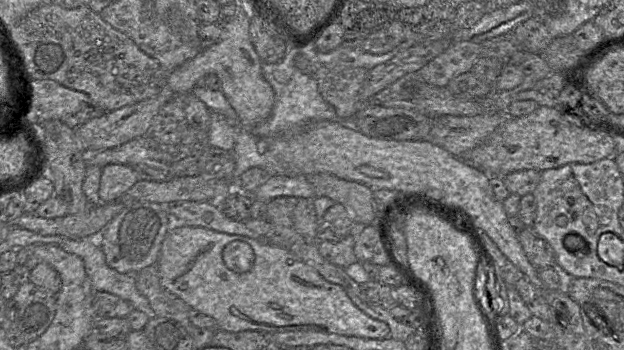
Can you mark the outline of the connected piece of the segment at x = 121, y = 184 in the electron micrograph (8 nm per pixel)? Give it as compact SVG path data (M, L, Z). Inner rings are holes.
M108 164L102 167L98 191L100 202L115 202L139 180L137 172L129 165Z

